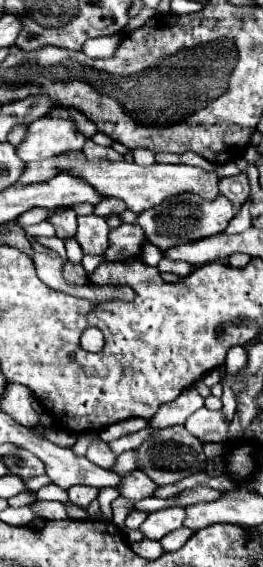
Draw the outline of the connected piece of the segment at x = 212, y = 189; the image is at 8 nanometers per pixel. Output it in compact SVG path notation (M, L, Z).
M58 157L56 161L64 167L64 171L68 171L80 179L86 179L98 193L102 193L106 197L122 199L128 205L128 209L134 213L142 213L150 207L156 207L164 199L170 199L172 195L182 195L182 193L194 193L204 199L216 199L219 180L241 173L233 161L219 165L217 171L206 171L206 169L190 167L190 165L160 165L160 163L142 167L142 165L136 165L134 161L130 161L130 163L128 161L72 163L68 157Z

